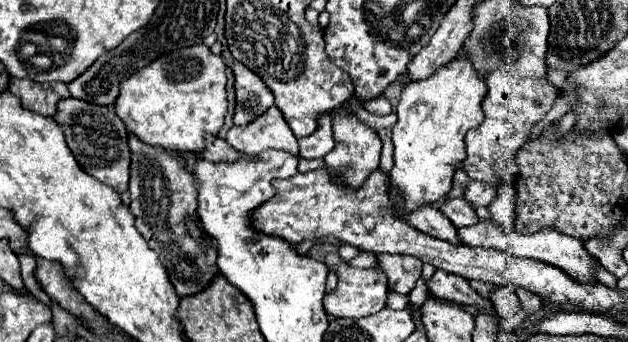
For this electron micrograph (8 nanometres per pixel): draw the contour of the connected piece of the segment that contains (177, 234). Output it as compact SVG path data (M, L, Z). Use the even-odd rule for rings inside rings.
M127 132L127 142L131 150L129 210L135 216L135 228L141 232L147 244L159 254L177 294L181 298L193 296L209 286L213 276L219 274L219 268L215 264L217 250L213 248L213 244L195 240L187 230L187 222L195 218L197 206L197 188L193 184L191 172L185 168L177 154L165 152L163 148L147 146L131 132Z

